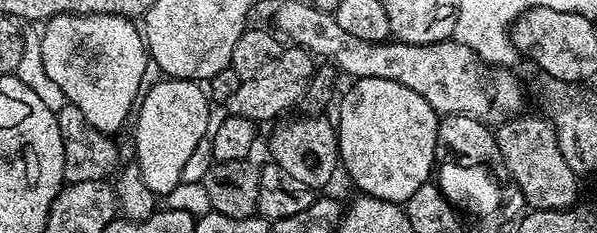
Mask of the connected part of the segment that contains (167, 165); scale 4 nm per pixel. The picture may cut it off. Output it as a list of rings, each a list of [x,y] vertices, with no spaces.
[[[170,77],[163,78],[160,79],[159,82],[155,83],[153,87],[146,89],[146,92],[142,95],[136,113],[136,116],[138,116],[135,124],[135,154],[137,156],[135,157],[135,163],[143,177],[143,182],[150,187],[153,193],[157,194],[158,196],[164,196],[165,194],[170,193],[175,186],[181,183],[184,163],[187,162],[188,156],[190,156],[192,151],[195,150],[199,142],[203,139],[206,139],[206,136],[208,135],[211,126],[211,120],[209,124],[209,108],[211,109],[211,102],[208,98],[208,93],[204,90],[204,87],[200,83],[192,80],[181,80]]]

